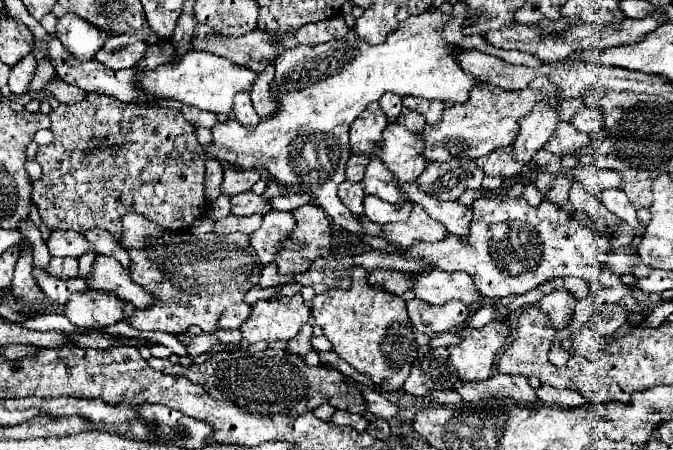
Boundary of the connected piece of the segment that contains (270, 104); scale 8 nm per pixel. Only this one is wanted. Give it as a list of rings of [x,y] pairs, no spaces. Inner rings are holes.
[[[269,61],[267,67],[261,73],[257,73],[257,81],[253,83],[253,89],[251,89],[253,107],[261,117],[267,117],[271,111],[275,111],[275,101],[269,93],[269,85],[274,79],[274,74],[275,65],[273,65],[273,61]]]

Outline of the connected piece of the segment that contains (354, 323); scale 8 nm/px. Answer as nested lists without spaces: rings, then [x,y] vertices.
[[[353,265],[351,287],[315,295],[311,315],[325,331],[325,337],[331,341],[333,351],[337,351],[341,359],[345,359],[359,373],[369,375],[381,391],[395,391],[403,387],[403,381],[409,375],[409,365],[413,363],[417,349],[429,343],[429,335],[413,329],[407,317],[405,301],[399,295],[387,293],[385,289],[369,285],[367,281],[369,271]]]

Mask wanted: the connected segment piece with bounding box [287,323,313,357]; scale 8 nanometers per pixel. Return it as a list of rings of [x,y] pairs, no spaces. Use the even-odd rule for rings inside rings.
[[[305,323],[303,327],[301,327],[301,331],[297,333],[297,337],[293,337],[291,341],[289,341],[289,347],[287,347],[287,351],[291,351],[291,353],[297,353],[297,355],[305,355],[309,349],[311,349],[311,345],[309,345],[309,337],[313,335],[313,331],[311,331],[313,327],[309,325],[309,323]]]

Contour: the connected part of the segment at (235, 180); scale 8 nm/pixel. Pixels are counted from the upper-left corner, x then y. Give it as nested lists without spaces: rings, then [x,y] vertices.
[[[225,167],[223,183],[221,183],[221,193],[227,195],[227,197],[233,197],[237,193],[245,193],[259,179],[261,179],[259,171],[241,171],[241,169],[233,169],[233,167]]]

